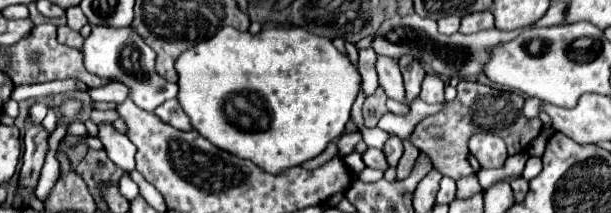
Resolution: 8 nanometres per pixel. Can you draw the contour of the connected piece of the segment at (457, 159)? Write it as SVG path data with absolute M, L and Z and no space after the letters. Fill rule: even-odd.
M461 80L457 86L457 98L453 102L447 102L441 112L425 118L411 134L411 142L421 152L427 152L427 156L431 156L433 166L443 176L449 176L453 180L471 176L473 168L467 160L467 156L469 156L467 142L475 132L485 130L485 132L499 134L503 140L507 140L511 156L525 152L529 148L531 140L539 136L541 120L539 118L527 120L521 112L523 102L525 102L525 98L517 92L499 92L495 88L489 88L489 86L483 86L477 82Z

